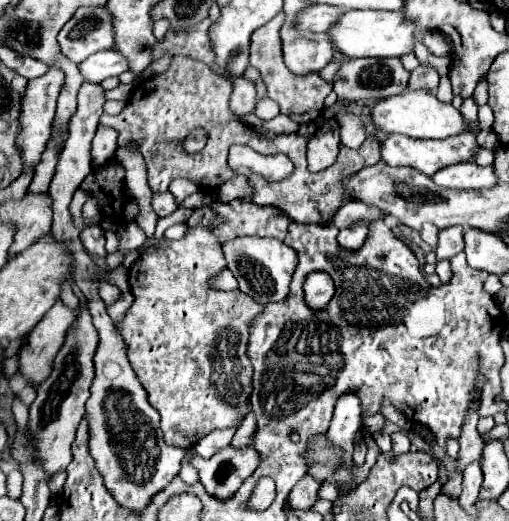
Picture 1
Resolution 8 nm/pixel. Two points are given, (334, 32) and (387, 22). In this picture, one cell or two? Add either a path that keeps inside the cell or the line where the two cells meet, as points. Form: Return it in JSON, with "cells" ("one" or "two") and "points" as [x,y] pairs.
{"cells":"one","points":[[361,34]]}

